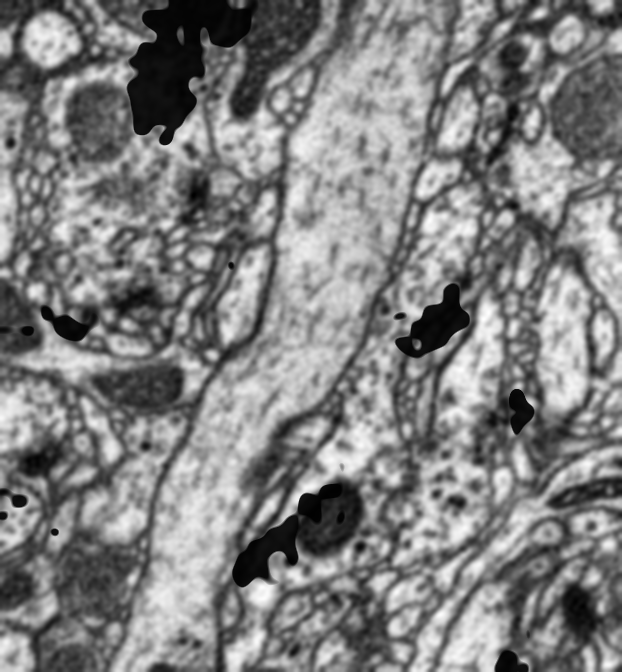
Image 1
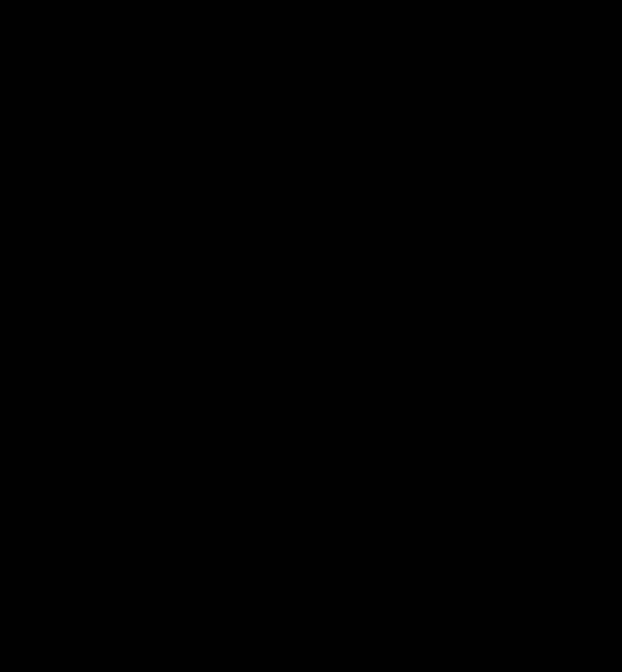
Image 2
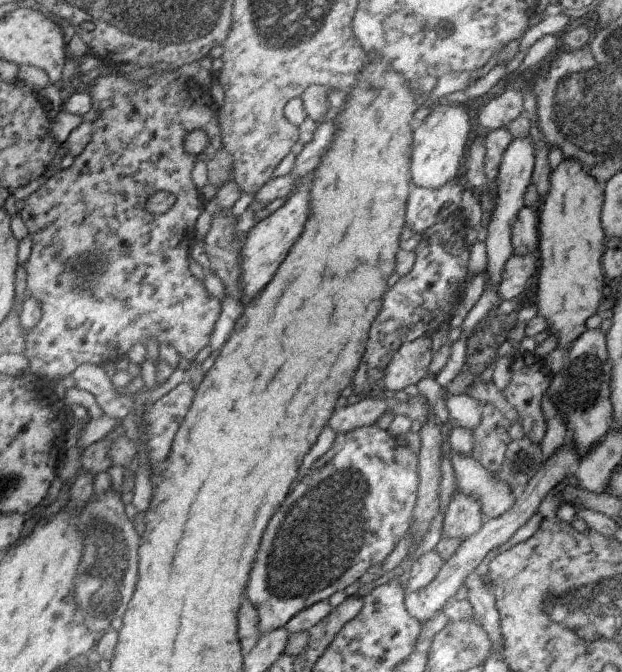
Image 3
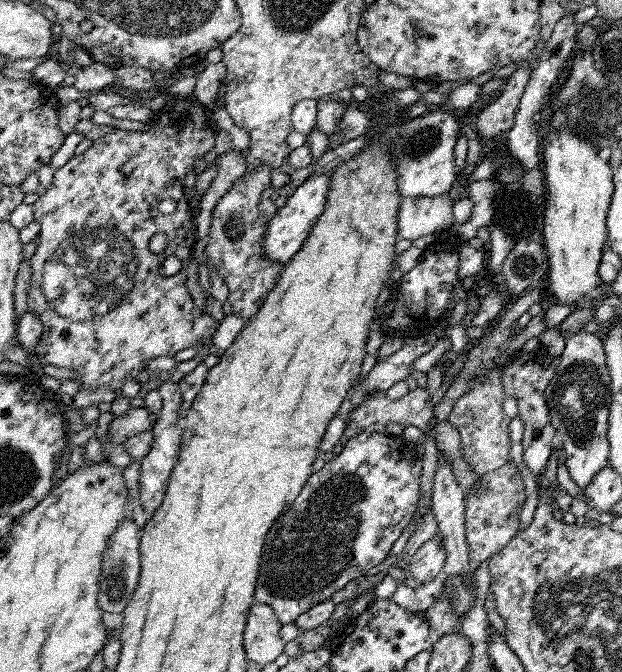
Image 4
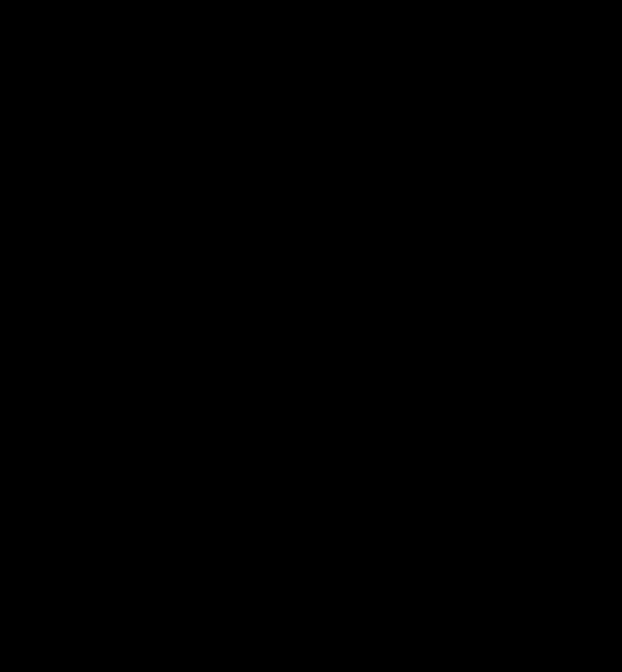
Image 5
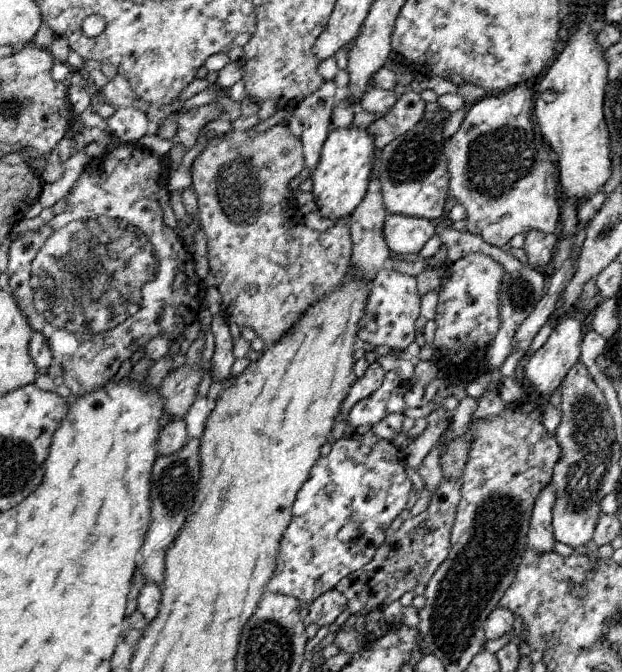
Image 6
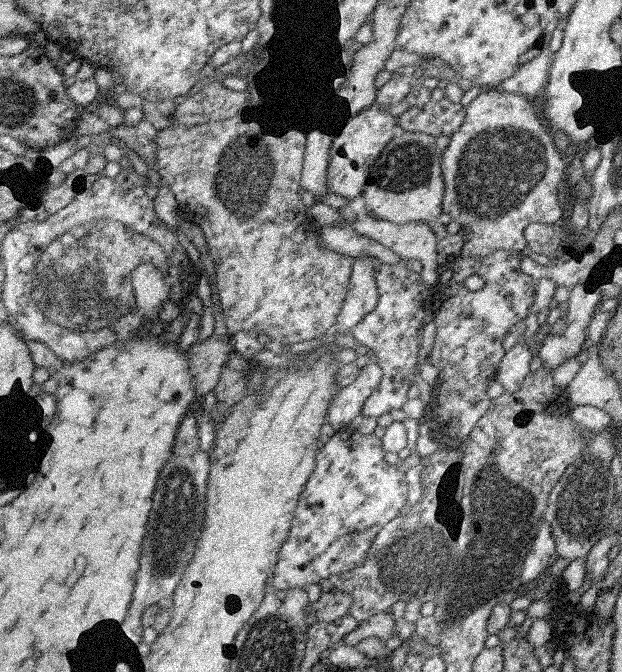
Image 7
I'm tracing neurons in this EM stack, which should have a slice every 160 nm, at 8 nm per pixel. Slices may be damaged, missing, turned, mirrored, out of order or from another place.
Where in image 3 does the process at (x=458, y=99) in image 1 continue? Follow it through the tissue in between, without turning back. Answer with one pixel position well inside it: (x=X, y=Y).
(x=439, y=145)

